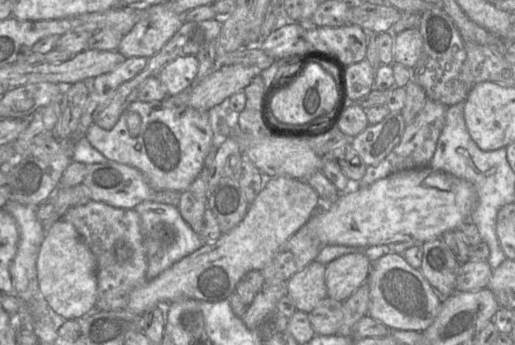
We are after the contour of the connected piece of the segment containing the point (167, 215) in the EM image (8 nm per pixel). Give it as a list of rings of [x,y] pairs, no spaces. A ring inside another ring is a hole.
[[[143,201],[134,209],[141,218],[141,229],[147,250],[146,280],[156,278],[160,273],[204,245],[199,234],[195,233],[183,219],[178,207],[159,202]]]

